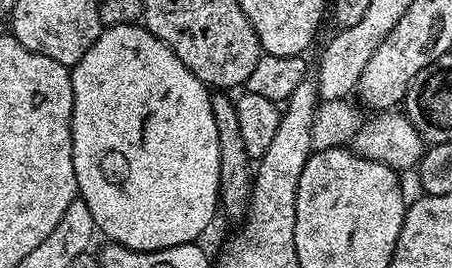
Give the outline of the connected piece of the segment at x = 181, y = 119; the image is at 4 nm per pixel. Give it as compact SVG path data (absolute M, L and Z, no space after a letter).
M135 24L126 26L107 26L102 34L80 56L80 60L70 72L72 80L72 168L76 172L76 184L80 201L88 204L88 212L92 212L92 220L97 233L106 237L110 242L118 242L127 250L170 250L180 244L198 242L201 234L214 222L214 213L220 210L218 189L220 188L220 140L216 136L216 120L212 116L210 103L211 91L184 64L180 64L180 56L161 42L145 25Z

